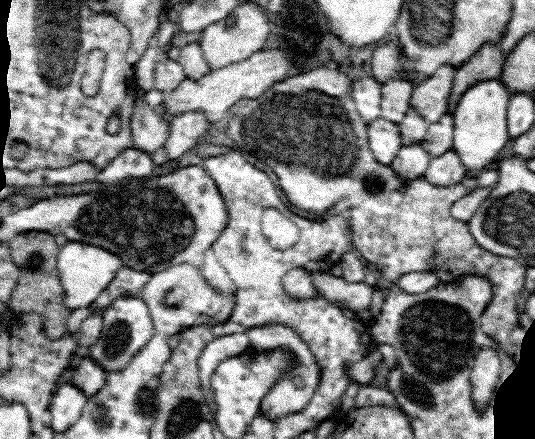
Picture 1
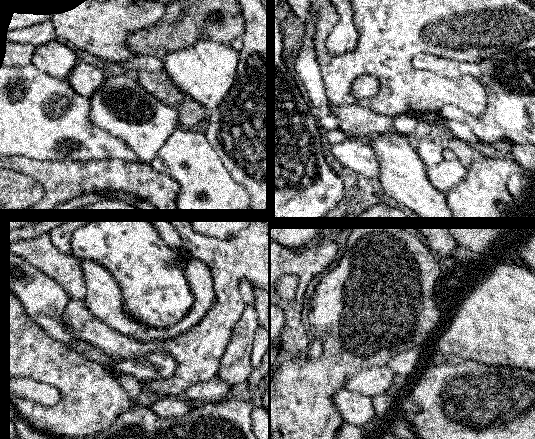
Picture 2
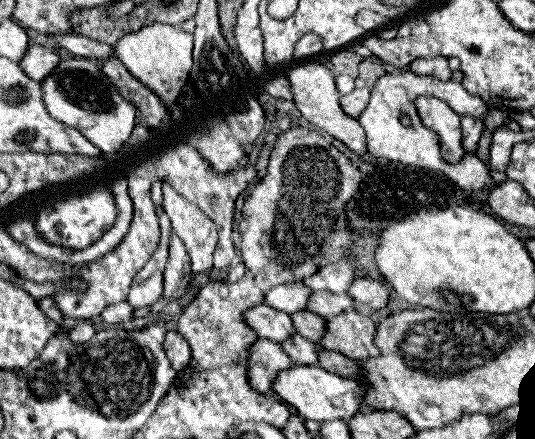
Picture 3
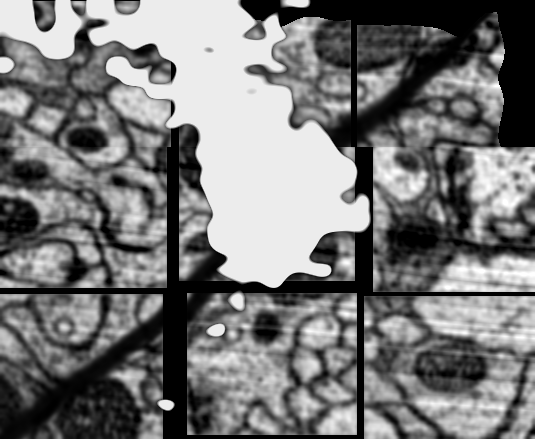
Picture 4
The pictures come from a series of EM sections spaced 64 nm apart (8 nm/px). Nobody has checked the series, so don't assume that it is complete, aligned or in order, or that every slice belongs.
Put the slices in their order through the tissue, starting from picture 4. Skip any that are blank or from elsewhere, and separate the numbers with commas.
4, 1, 2, 3

